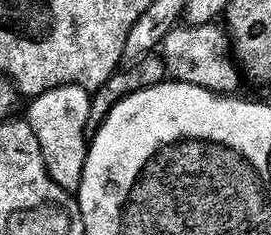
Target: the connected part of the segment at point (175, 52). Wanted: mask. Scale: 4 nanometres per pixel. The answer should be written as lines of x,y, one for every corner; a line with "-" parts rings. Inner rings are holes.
182,24
165,38
163,53
168,77
175,82
186,82
213,94
233,96
238,93
243,82
243,74
231,53
231,38
220,25
190,26

